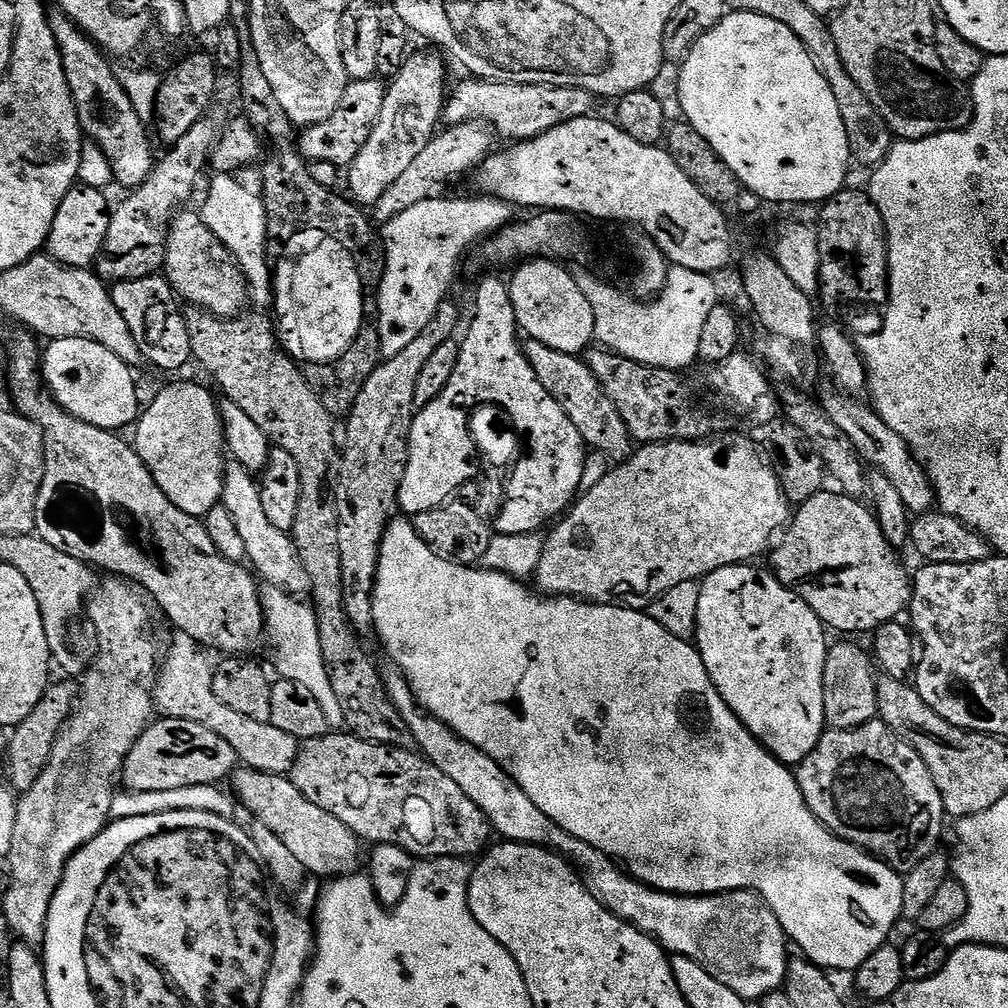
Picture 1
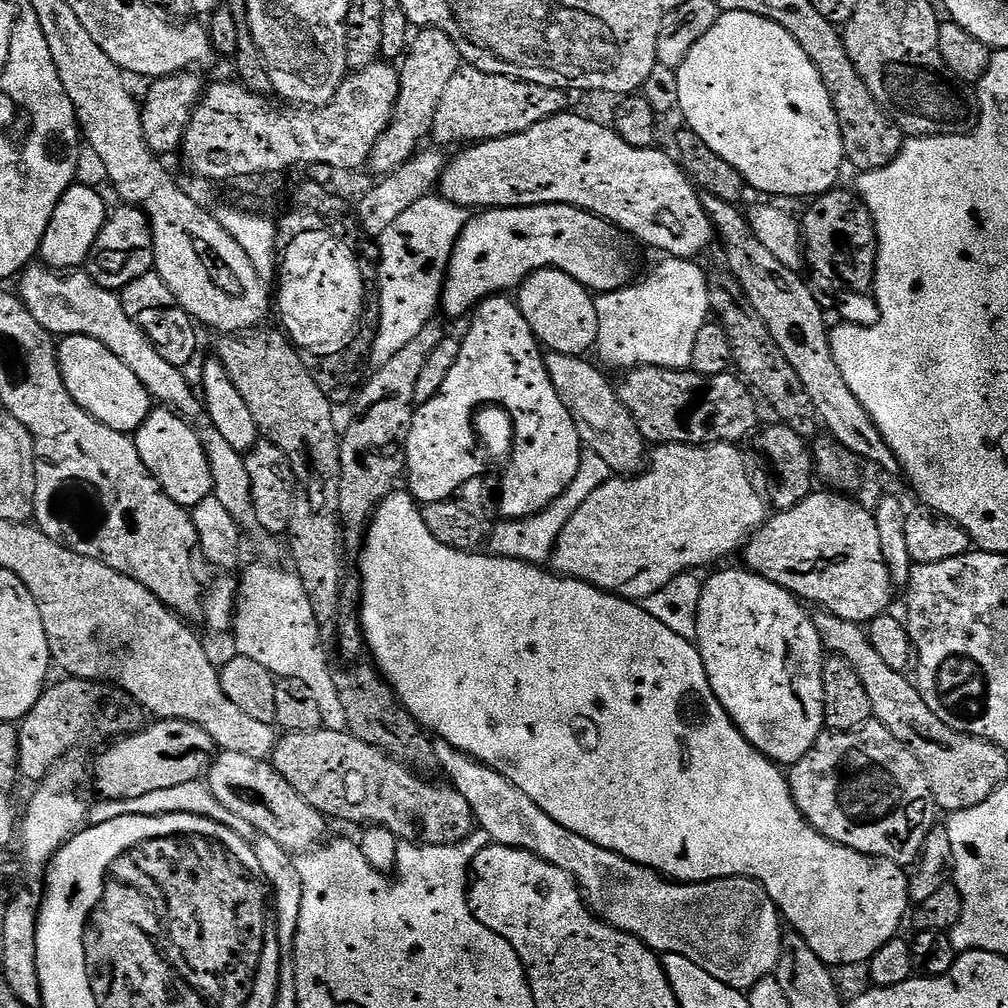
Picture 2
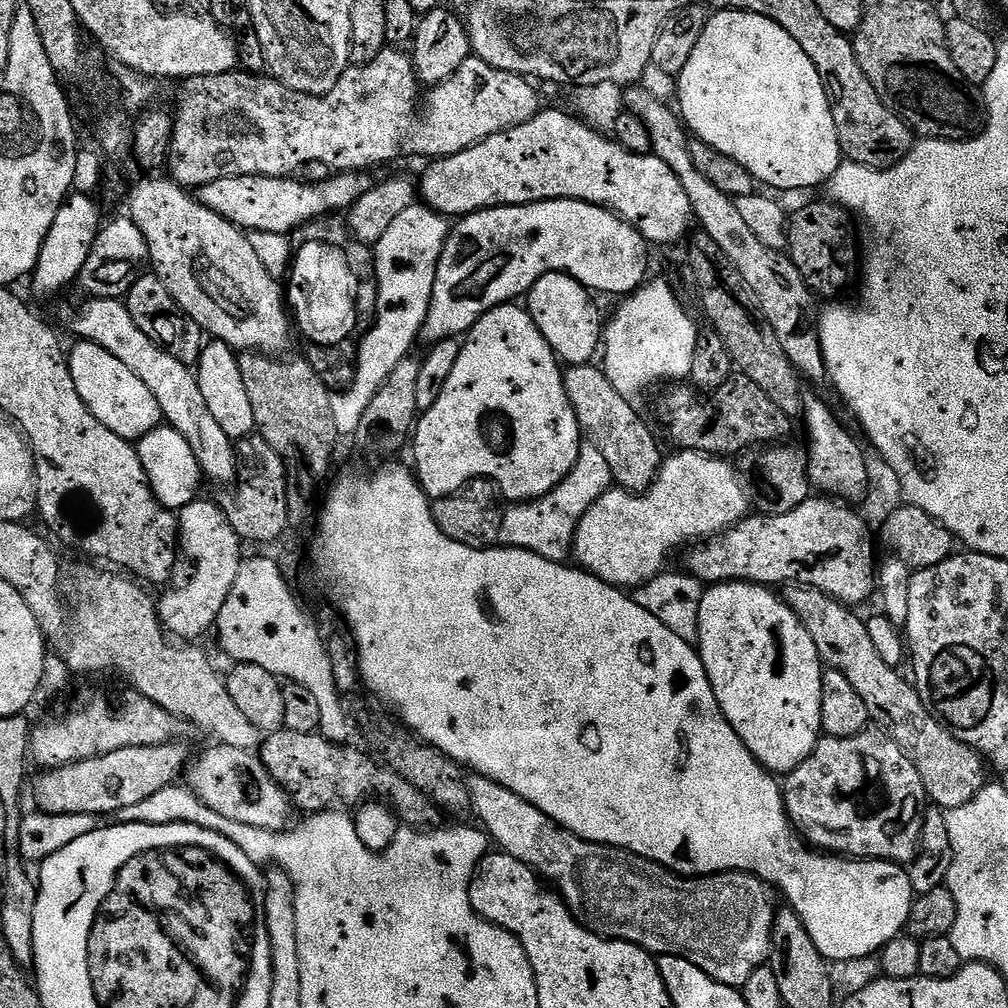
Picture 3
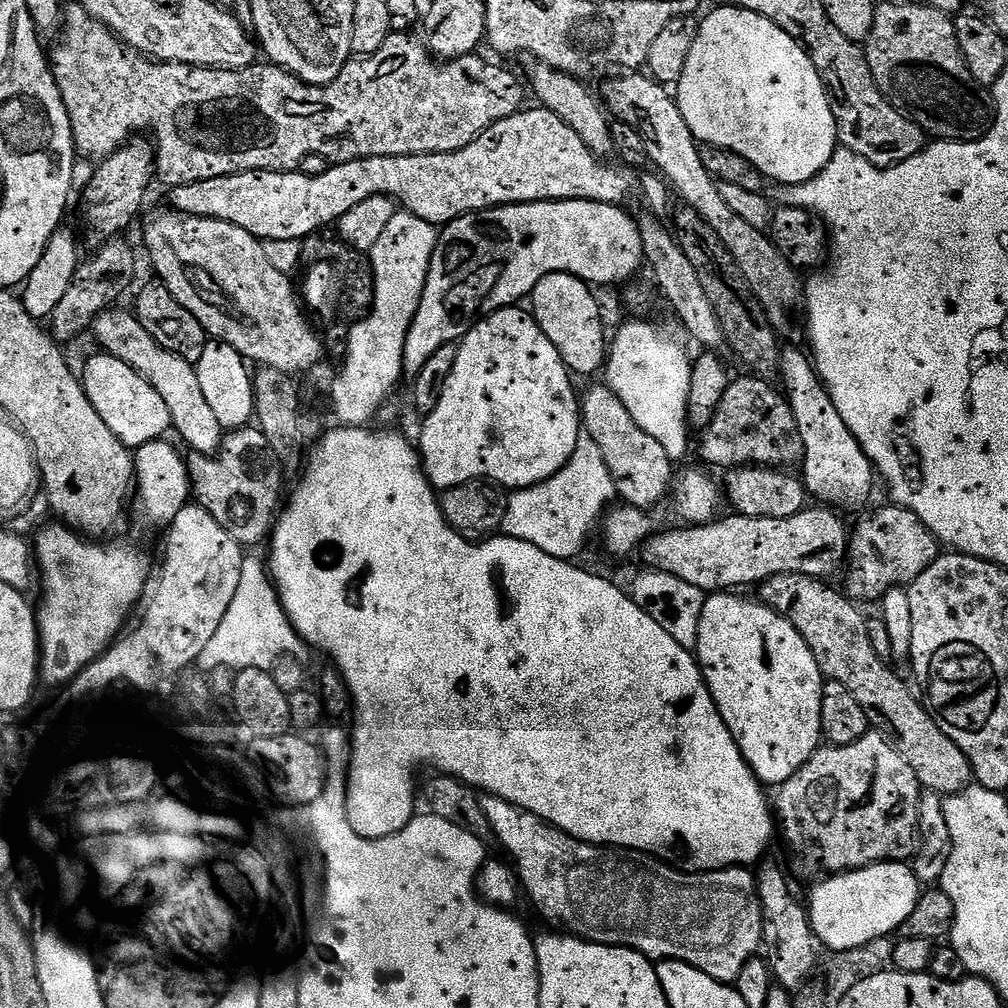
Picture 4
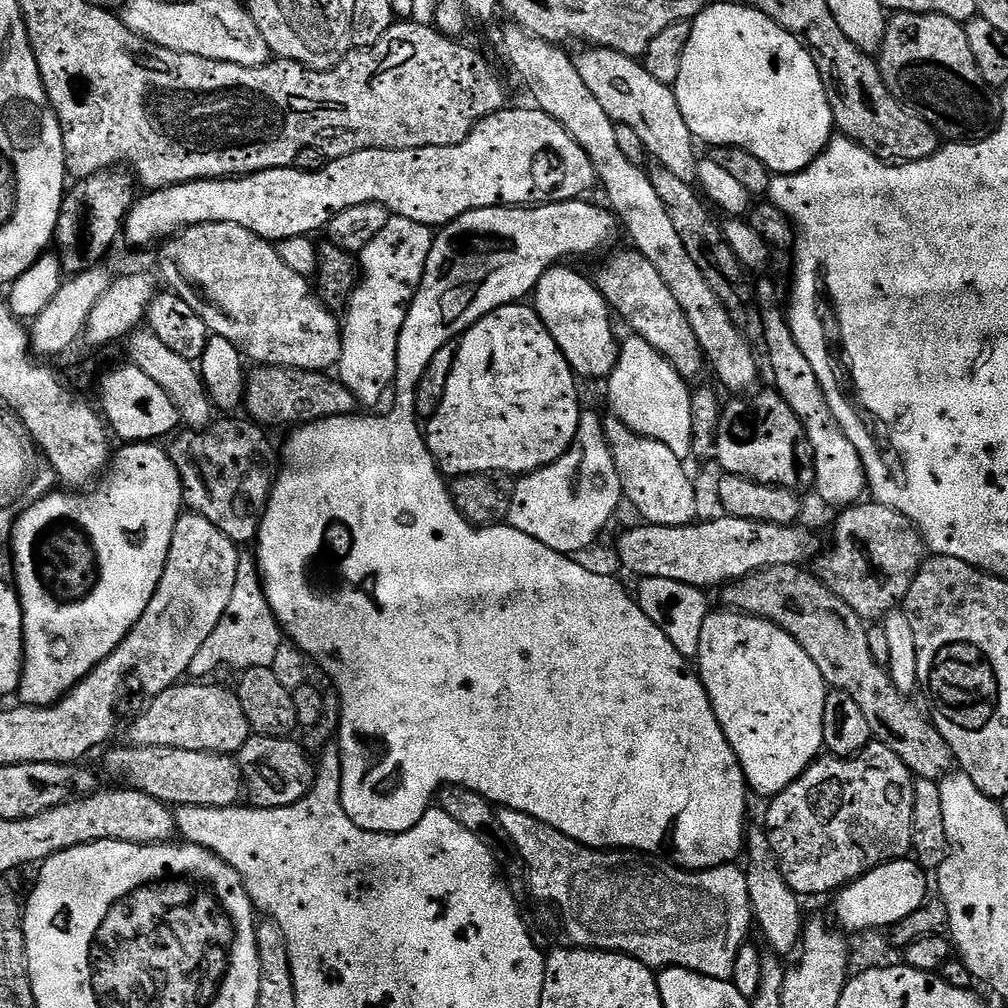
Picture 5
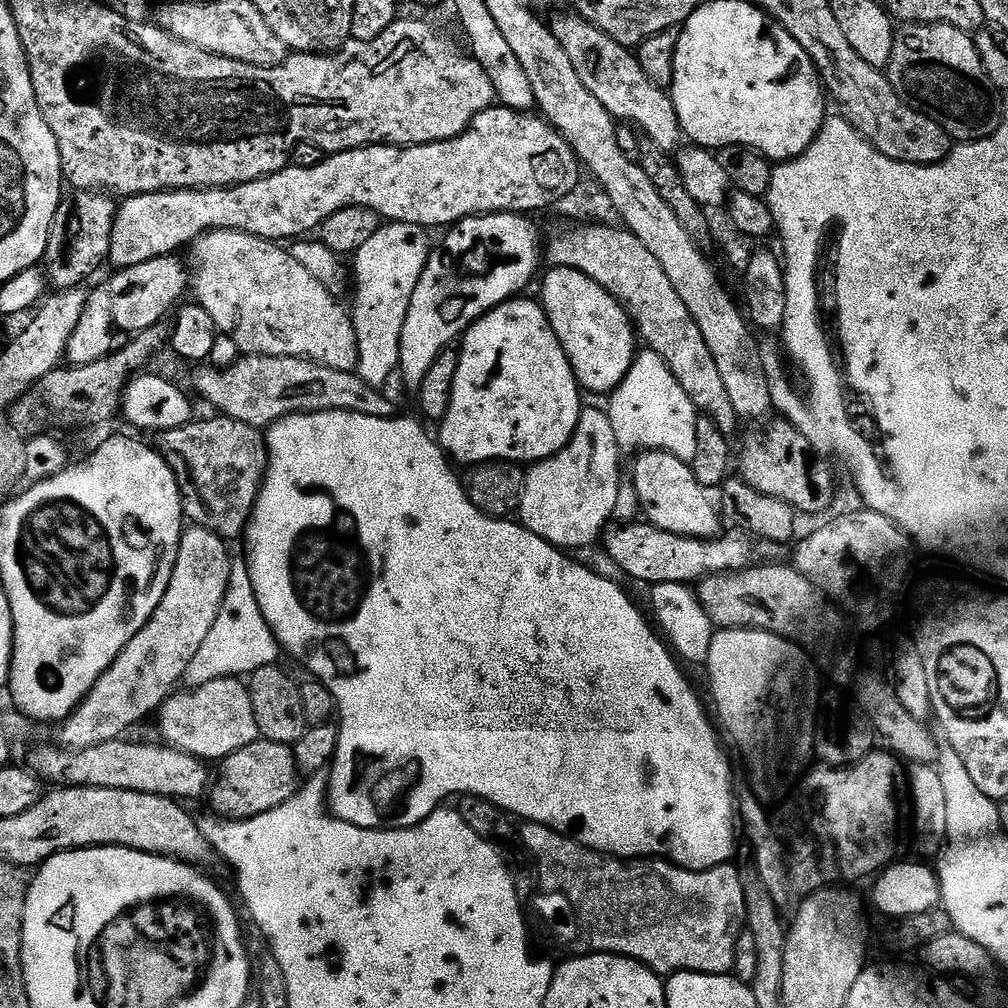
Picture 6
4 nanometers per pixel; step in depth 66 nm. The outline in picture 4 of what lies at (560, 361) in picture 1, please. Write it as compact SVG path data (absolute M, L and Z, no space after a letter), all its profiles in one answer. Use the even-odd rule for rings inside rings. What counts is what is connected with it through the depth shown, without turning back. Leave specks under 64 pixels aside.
M600 382L594 385L585 396L583 393L582 428L587 436L594 438L594 442L598 442L598 450L602 450L602 458L606 458L606 466L616 483L616 495L625 505L652 510L659 500L664 500L667 496L669 499L670 489L674 484L674 475L672 476L674 461L671 455L666 450L662 450L662 445L654 442L654 438L650 438L650 434L646 434L646 430L642 430L638 422L634 422L634 418L630 418L630 410L622 406L622 402L612 393L607 383Z

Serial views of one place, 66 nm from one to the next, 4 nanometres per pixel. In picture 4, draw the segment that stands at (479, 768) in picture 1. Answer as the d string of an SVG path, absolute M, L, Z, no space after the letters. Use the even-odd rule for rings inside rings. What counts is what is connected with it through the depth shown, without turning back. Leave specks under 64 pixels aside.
M487 794L480 796L482 810L486 810L486 818L489 819L491 835L500 839L500 844L506 851L512 855L511 863L518 873L519 883L528 891L530 899L536 903L536 908L544 916L550 919L560 919L565 924L567 931L573 936L578 936L582 940L589 940L595 944L609 944L615 948L632 948L635 952L640 952L653 962L661 960L677 960L686 962L723 984L735 985L736 980L752 957L761 951L763 938L763 912L759 902L759 891L756 888L757 877L753 875L747 867L739 868L720 868L716 872L685 872L679 868L672 867L671 864L664 863L663 860L657 860L654 856L647 856L644 852L636 852L632 848L610 848L598 844L587 844L570 834L566 834L561 828L556 828L552 824L547 824L542 818L527 812L525 808L519 808L517 804L506 802L497 796Z

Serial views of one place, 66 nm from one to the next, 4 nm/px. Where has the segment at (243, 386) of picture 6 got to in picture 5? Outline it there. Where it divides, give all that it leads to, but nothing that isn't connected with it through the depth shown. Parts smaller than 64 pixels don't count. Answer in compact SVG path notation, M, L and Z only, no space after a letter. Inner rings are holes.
M256 366L247 373L244 385L243 403L248 404L247 415L255 423L261 426L268 424L292 424L299 425L301 422L311 422L314 420L325 420L331 416L350 416L357 411L358 401L356 396L342 384L339 379L322 372L307 372L301 368L274 368L271 366Z

